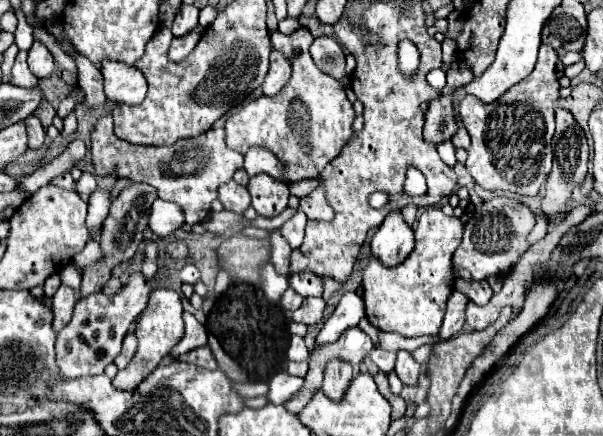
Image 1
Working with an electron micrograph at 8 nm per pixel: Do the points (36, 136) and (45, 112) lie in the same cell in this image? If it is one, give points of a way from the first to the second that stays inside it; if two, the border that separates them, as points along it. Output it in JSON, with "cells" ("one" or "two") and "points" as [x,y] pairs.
{"cells":"two","points":[[34,115],[37,118],[39,118],[45,130]]}

